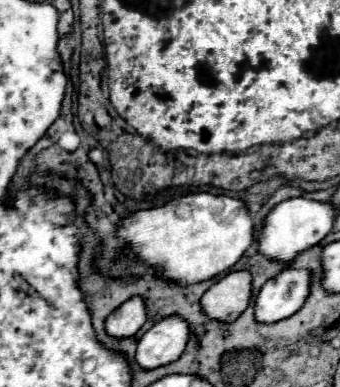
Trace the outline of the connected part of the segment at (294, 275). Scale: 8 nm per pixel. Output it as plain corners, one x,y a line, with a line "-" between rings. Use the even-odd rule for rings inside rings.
285,269
277,279
267,281
255,297
255,313
261,323
277,323
301,309
309,293
309,277
305,271

